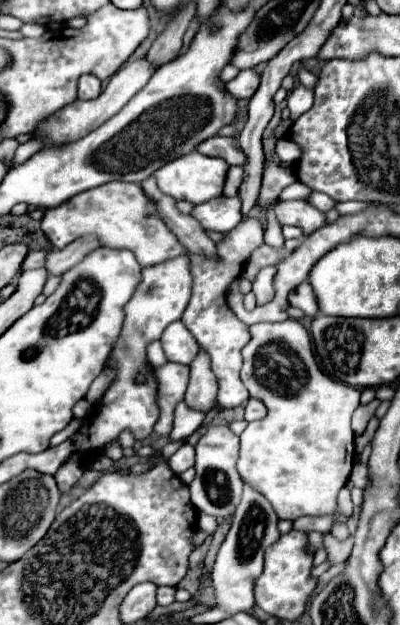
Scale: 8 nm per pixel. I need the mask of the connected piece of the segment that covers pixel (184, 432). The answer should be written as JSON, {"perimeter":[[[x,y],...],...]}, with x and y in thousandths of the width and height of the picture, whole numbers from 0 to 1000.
{"perimeter":[[[460,643],[445,646],[440,653],[440,669],[435,669],[435,685],[425,691],[425,704],[430,707],[450,707],[460,701],[470,701],[480,691],[495,688],[495,682],[505,678],[510,662],[505,659],[485,659],[485,656],[465,656]]]}

